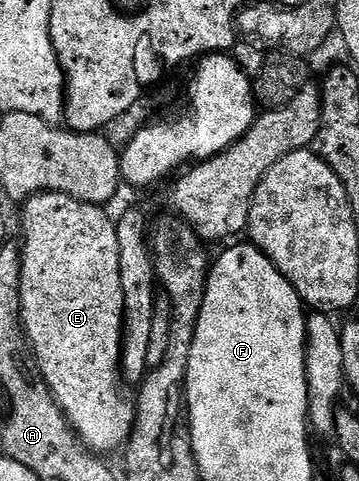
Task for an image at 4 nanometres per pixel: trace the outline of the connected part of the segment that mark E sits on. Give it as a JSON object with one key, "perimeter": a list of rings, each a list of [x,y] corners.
{"perimeter":[[[37,194],[26,199],[21,210],[22,329],[26,331],[26,340],[38,363],[38,370],[87,450],[102,456],[113,450],[121,451],[130,439],[134,420],[128,416],[128,406],[126,410],[122,390],[118,387],[124,287],[120,284],[120,240],[115,219],[110,219],[103,207],[76,200],[67,194]]]}

